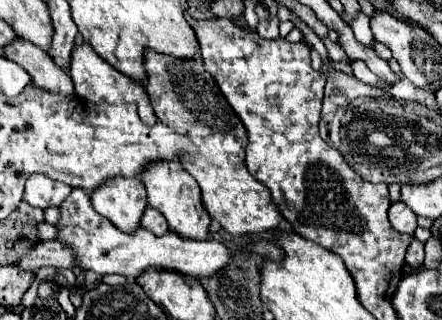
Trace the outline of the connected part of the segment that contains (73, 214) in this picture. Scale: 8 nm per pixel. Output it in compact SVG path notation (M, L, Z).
M72 189L72 193L60 205L60 211L62 217L58 221L60 227L58 241L66 243L70 249L76 251L78 255L76 265L80 265L82 269L94 269L98 275L120 273L124 277L136 279L148 267L156 267L156 269L176 271L194 279L202 279L202 277L214 277L216 273L220 273L222 269L234 263L234 251L230 251L224 243L214 239L194 241L180 237L172 231L158 237L158 235L150 235L150 231L142 227L134 235L126 235L118 227L114 227L106 217L94 211L92 199L82 189Z

